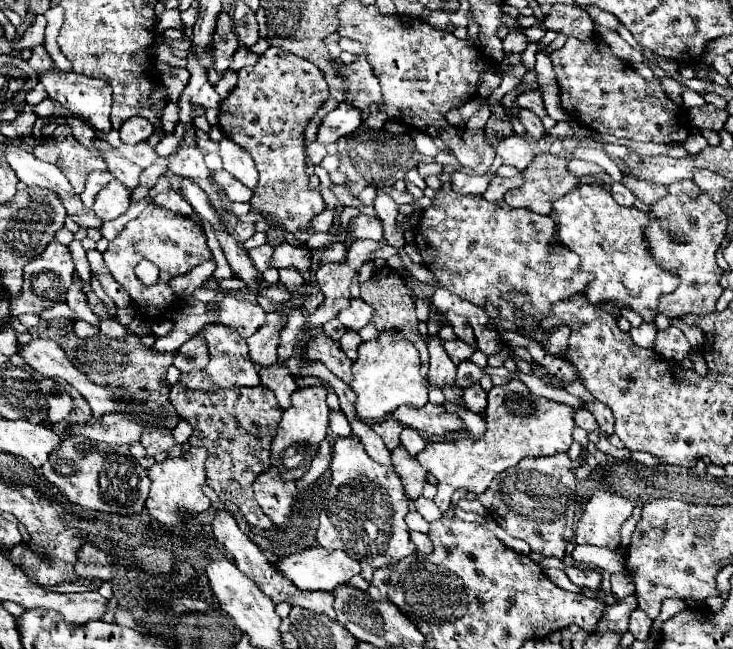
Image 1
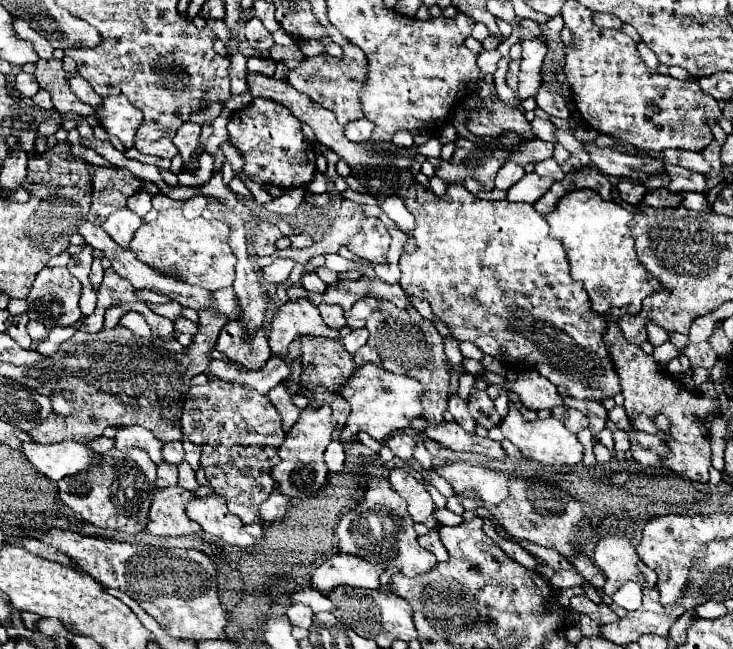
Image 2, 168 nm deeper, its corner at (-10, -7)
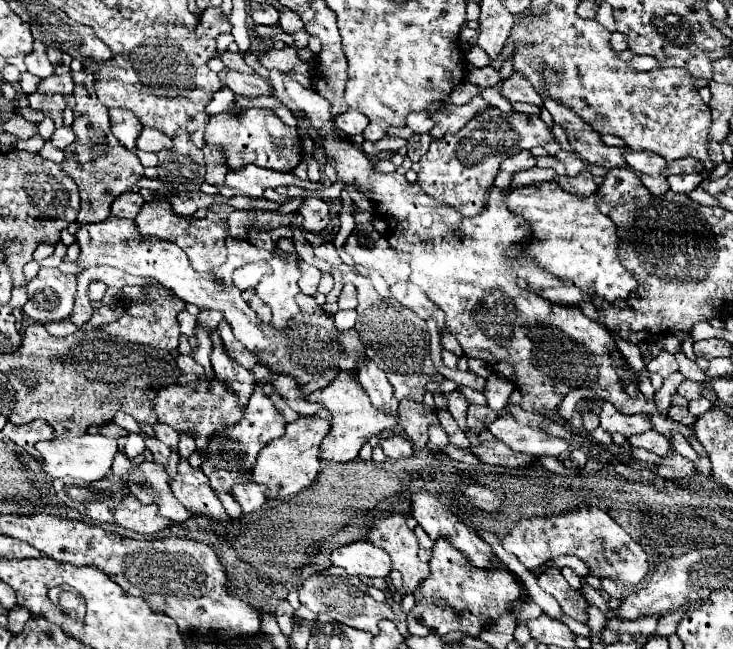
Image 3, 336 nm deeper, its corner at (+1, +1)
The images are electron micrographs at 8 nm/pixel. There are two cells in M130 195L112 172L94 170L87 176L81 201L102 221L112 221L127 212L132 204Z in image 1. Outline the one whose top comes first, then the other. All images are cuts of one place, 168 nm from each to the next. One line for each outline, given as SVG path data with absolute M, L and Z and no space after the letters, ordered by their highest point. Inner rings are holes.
M94 170L87 176L86 187L81 192L81 201L86 208L92 208L95 197L115 179L115 175L109 171Z
M113 180L95 197L95 202L92 206L93 213L102 221L115 220L125 214L131 206L130 195L130 192L126 191L121 182Z

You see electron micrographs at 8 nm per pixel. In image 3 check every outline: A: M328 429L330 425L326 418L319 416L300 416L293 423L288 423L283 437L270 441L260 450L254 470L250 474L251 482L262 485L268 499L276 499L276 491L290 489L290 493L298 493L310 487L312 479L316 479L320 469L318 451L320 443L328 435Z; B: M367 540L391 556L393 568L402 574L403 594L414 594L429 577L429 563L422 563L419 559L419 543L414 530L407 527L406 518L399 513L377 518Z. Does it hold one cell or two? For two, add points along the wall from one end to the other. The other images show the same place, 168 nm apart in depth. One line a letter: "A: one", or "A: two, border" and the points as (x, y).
A: one
B: one

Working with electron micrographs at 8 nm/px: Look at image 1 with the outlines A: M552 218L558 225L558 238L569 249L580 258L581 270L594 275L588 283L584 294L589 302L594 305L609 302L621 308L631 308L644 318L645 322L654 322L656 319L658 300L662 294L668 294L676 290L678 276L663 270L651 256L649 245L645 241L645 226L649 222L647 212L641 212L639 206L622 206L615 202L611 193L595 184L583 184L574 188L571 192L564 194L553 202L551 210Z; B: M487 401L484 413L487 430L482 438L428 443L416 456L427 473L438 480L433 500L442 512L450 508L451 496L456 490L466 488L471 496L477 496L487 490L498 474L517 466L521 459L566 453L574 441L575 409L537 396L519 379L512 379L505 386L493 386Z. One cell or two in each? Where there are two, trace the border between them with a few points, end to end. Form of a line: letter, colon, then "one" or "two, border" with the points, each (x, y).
A: one
B: one

